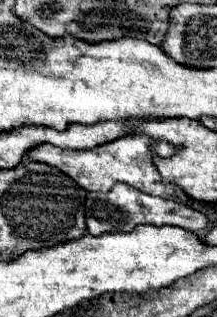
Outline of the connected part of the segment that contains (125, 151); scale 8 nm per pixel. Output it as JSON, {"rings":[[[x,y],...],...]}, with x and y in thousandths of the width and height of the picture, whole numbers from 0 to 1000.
{"rings":[[[594,426],[594,432],[558,432],[539,445],[484,451],[465,464],[410,470],[410,476],[318,476],[318,470],[263,470],[244,457],[171,457],[152,470],[152,483],[134,483],[124,495],[300,539],[392,603],[502,609],[502,596],[530,577],[585,577],[677,615],[733,615],[751,628],[816,628],[825,640],[862,647],[871,615],[843,596],[816,596],[816,584],[760,571],[705,514],[705,489],[714,495],[788,495],[797,483],[816,483],[806,457],[779,457],[760,445],[687,445],[687,432]]]}

